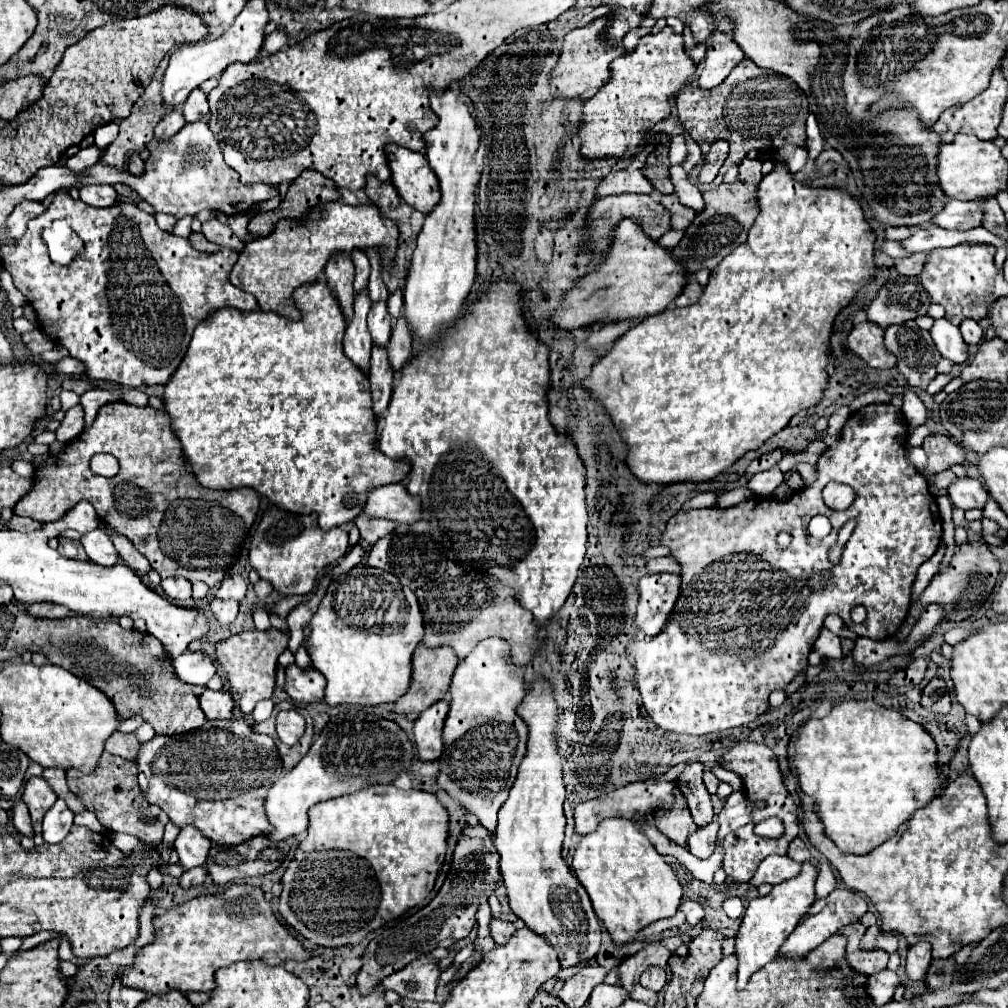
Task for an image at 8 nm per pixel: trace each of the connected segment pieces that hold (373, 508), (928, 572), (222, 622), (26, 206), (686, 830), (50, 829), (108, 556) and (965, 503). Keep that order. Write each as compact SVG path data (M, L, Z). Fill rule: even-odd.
M404 483L384 485L370 491L368 503L362 511L362 515L368 517L392 519L396 523L406 523L406 525L420 521L420 513L422 513L420 497L410 495Z
M942 541L940 547L938 547L938 551L918 569L918 577L916 577L916 583L914 583L914 587L912 587L911 606L916 603L916 599L918 599L918 595L922 593L922 589L926 589L926 585L930 583L930 579L938 573L938 565L942 563L944 553L946 553L946 543Z
M212 599L210 603L212 617L220 627L228 627L236 615L238 615L238 601L222 601L222 599Z
M22 201L14 207L12 215L6 219L6 227L8 227L8 235L14 239L18 235L24 235L26 225L30 219L34 219L36 215L42 215L48 207L40 201Z
M676 795L674 811L662 811L662 815L658 815L658 819L654 819L654 825L658 827L658 831L662 835L666 835L672 843L676 843L680 847L686 847L688 837L698 829L690 817L688 803L682 795Z
M56 799L56 803L48 809L42 823L42 837L46 843L60 843L74 825L74 813L68 809L64 799Z
M96 529L96 531L90 531L82 537L82 547L86 549L86 555L92 563L98 563L98 565L114 565L118 563L118 551L114 549L110 537L102 531L102 529Z
M956 479L950 487L948 487L948 497L952 499L952 503L960 509L984 509L986 501L988 501L988 493L982 487L980 481L976 479Z

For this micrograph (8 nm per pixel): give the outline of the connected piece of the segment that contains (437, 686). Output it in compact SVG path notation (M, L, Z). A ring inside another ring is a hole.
M418 645L412 659L412 685L410 691L394 703L396 713L424 711L436 701L444 699L458 665L458 657L450 647L424 647Z

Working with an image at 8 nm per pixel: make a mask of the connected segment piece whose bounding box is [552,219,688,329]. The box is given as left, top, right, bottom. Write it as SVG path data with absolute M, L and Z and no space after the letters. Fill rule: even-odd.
M624 219L614 229L612 251L606 261L598 267L598 271L580 279L578 285L564 295L564 307L556 311L552 321L562 329L576 329L606 319L618 321L630 317L652 317L662 313L676 299L676 295L682 293L686 281L686 269L674 261L670 251L652 241L636 221Z

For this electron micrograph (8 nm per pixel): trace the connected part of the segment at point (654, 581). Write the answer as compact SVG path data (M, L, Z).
M674 573L646 575L640 579L640 603L636 623L646 635L656 637L664 631L668 617L680 597L680 583L680 575Z

